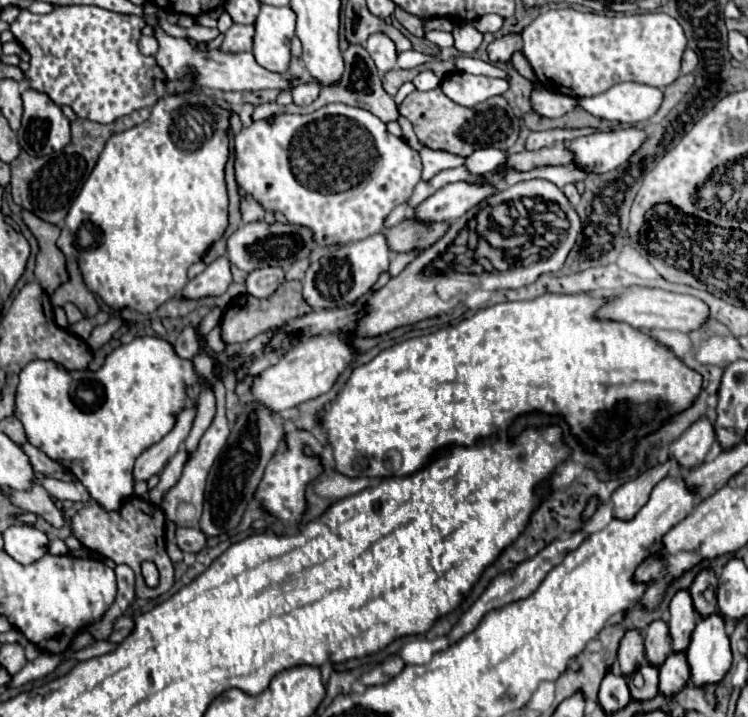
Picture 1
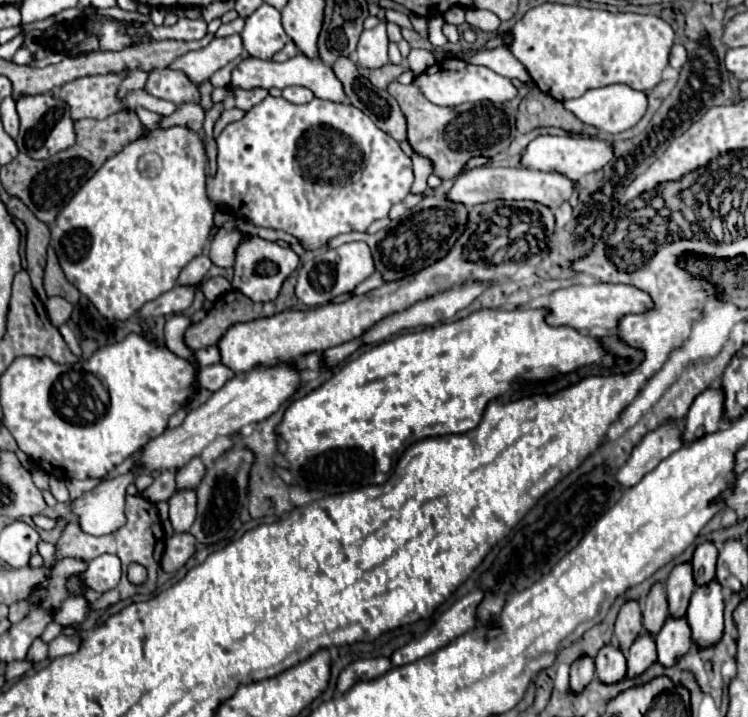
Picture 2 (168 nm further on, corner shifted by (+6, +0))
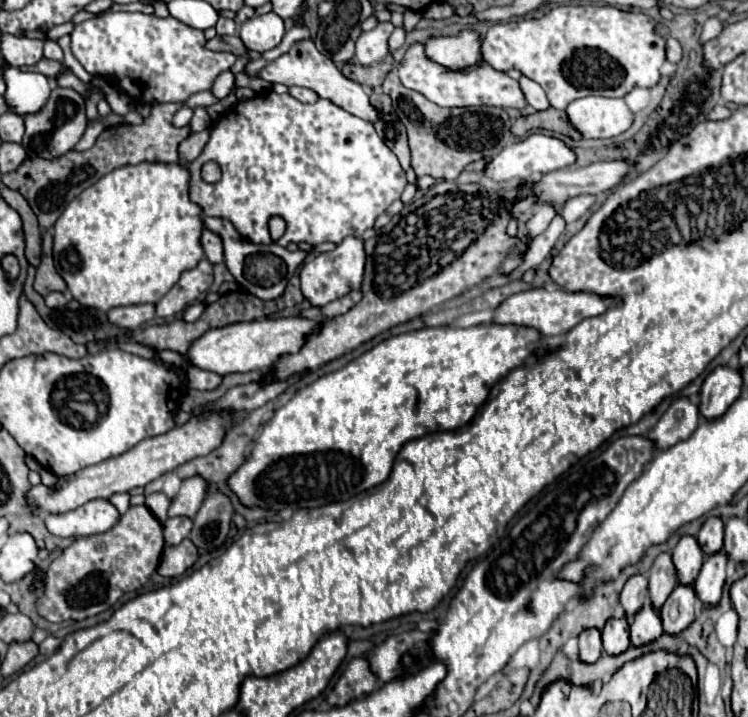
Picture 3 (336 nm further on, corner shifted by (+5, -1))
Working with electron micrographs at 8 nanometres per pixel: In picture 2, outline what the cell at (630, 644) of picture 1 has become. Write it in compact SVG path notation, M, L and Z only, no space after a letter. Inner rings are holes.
M626 602L616 620L616 644L622 652L632 646L632 640L642 632L642 614L638 602Z

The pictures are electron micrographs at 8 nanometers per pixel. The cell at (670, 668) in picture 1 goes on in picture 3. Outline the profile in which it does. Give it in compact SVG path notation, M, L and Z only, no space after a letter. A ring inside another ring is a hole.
M679 583L661 607L663 631L677 635L685 627L689 627L691 621L695 619L695 609L697 609L697 593L693 593L693 585Z

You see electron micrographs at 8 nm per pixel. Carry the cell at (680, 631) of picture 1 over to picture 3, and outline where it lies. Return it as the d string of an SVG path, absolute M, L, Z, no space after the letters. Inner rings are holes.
M681 535L679 543L673 549L673 563L677 567L679 583L691 585L697 579L703 563L703 549L693 535Z

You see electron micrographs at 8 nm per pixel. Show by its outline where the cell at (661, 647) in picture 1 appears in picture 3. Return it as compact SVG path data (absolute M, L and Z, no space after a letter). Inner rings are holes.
M659 553L653 561L653 567L647 573L647 577L649 577L651 603L657 609L661 609L661 605L665 603L665 599L677 585L677 569L671 561L671 553Z

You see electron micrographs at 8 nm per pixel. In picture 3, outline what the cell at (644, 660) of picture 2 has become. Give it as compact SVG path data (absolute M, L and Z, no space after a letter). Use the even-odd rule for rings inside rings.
M649 601L629 619L629 625L631 625L631 643L633 645L645 645L663 633L661 615Z

